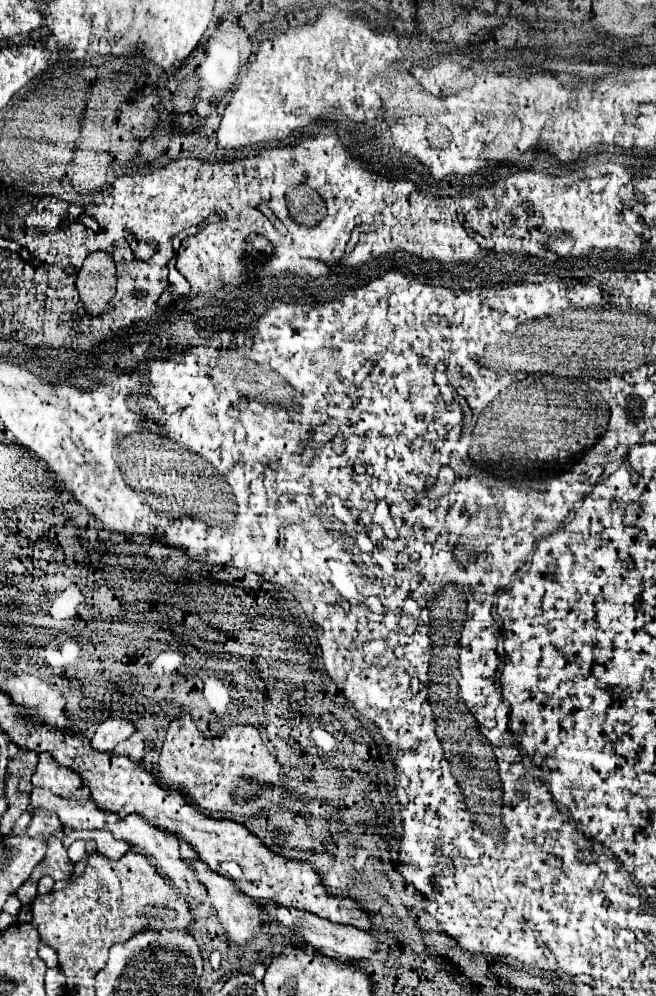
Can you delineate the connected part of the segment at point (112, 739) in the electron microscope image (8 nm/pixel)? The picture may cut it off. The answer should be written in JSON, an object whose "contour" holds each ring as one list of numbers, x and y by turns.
{"contour":[[110,718,102,722,90,740,92,748,98,752,112,752,120,742,134,734,134,724,122,718]]}

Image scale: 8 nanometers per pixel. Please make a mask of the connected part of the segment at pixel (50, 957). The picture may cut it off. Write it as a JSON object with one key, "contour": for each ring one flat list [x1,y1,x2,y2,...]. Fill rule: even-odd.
{"contour":[[40,944,40,958,48,964,48,968,58,966,58,956,56,956,56,952,54,952,50,946,46,946,46,944]]}

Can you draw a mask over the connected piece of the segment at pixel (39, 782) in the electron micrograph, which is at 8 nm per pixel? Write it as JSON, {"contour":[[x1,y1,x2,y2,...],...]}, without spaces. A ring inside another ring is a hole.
{"contour":[[42,754,38,758,38,768,36,768,34,776,32,776,32,786,50,790,50,792,54,792,58,796,74,796,80,790,82,780,80,780,80,776,76,772,60,768,52,760,52,756]]}

